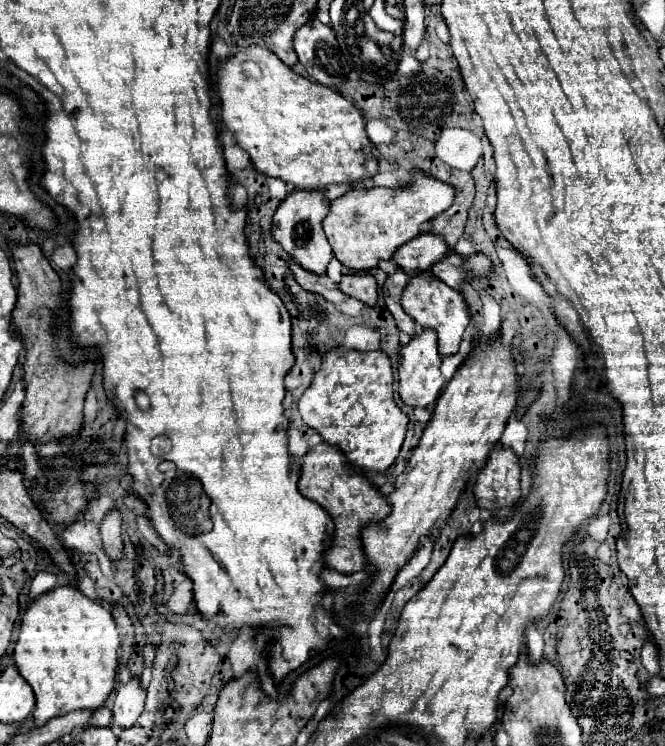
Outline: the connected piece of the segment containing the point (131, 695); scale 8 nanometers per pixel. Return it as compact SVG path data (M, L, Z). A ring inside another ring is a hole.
M132 677L124 687L116 689L116 701L112 707L112 725L128 729L136 723L144 709L146 689L140 685L138 677Z

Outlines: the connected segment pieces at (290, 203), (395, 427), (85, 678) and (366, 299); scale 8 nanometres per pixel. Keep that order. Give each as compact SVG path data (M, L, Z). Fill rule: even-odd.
M292 191L286 201L282 201L274 213L272 235L282 245L282 249L306 271L324 275L332 259L332 247L322 231L322 219L328 213L328 203L322 191Z
M334 347L322 357L322 367L298 401L300 415L324 441L336 445L360 469L386 471L398 457L408 417L394 403L392 365L384 351L352 351Z
M62 585L32 601L32 605L24 611L22 617L20 639L14 647L14 659L20 675L30 683L36 695L36 709L32 713L34 725L42 727L46 721L76 709L100 709L116 687L114 679L120 663L120 647L122 639L118 635L112 613L106 607L82 595L76 587Z
M360 273L360 275L344 275L342 281L338 283L338 289L344 295L350 295L364 305L372 307L376 305L378 291L376 291L376 279L370 273Z

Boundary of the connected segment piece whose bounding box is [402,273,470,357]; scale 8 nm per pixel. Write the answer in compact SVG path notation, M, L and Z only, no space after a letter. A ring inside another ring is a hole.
M420 273L416 277L410 277L404 295L402 295L402 305L404 311L424 329L432 329L438 335L438 347L440 347L440 357L446 355L456 355L462 335L470 323L470 313L468 313L468 303L460 295L460 291L450 289L442 281L436 281L430 273Z

